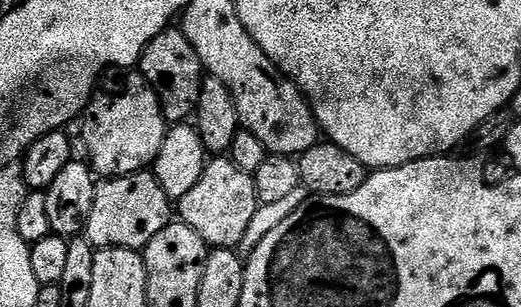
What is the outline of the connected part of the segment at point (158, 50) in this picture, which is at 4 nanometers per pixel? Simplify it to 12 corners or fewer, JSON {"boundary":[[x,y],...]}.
{"boundary":[[170,28],[147,44],[139,73],[166,123],[196,115],[203,67]]}

